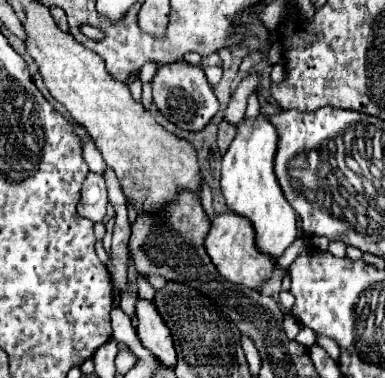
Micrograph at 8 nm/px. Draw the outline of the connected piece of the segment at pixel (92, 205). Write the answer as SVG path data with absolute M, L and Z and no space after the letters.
M90 172L82 186L82 198L78 202L78 214L92 222L100 222L106 216L108 196L106 196L106 180L102 174Z

